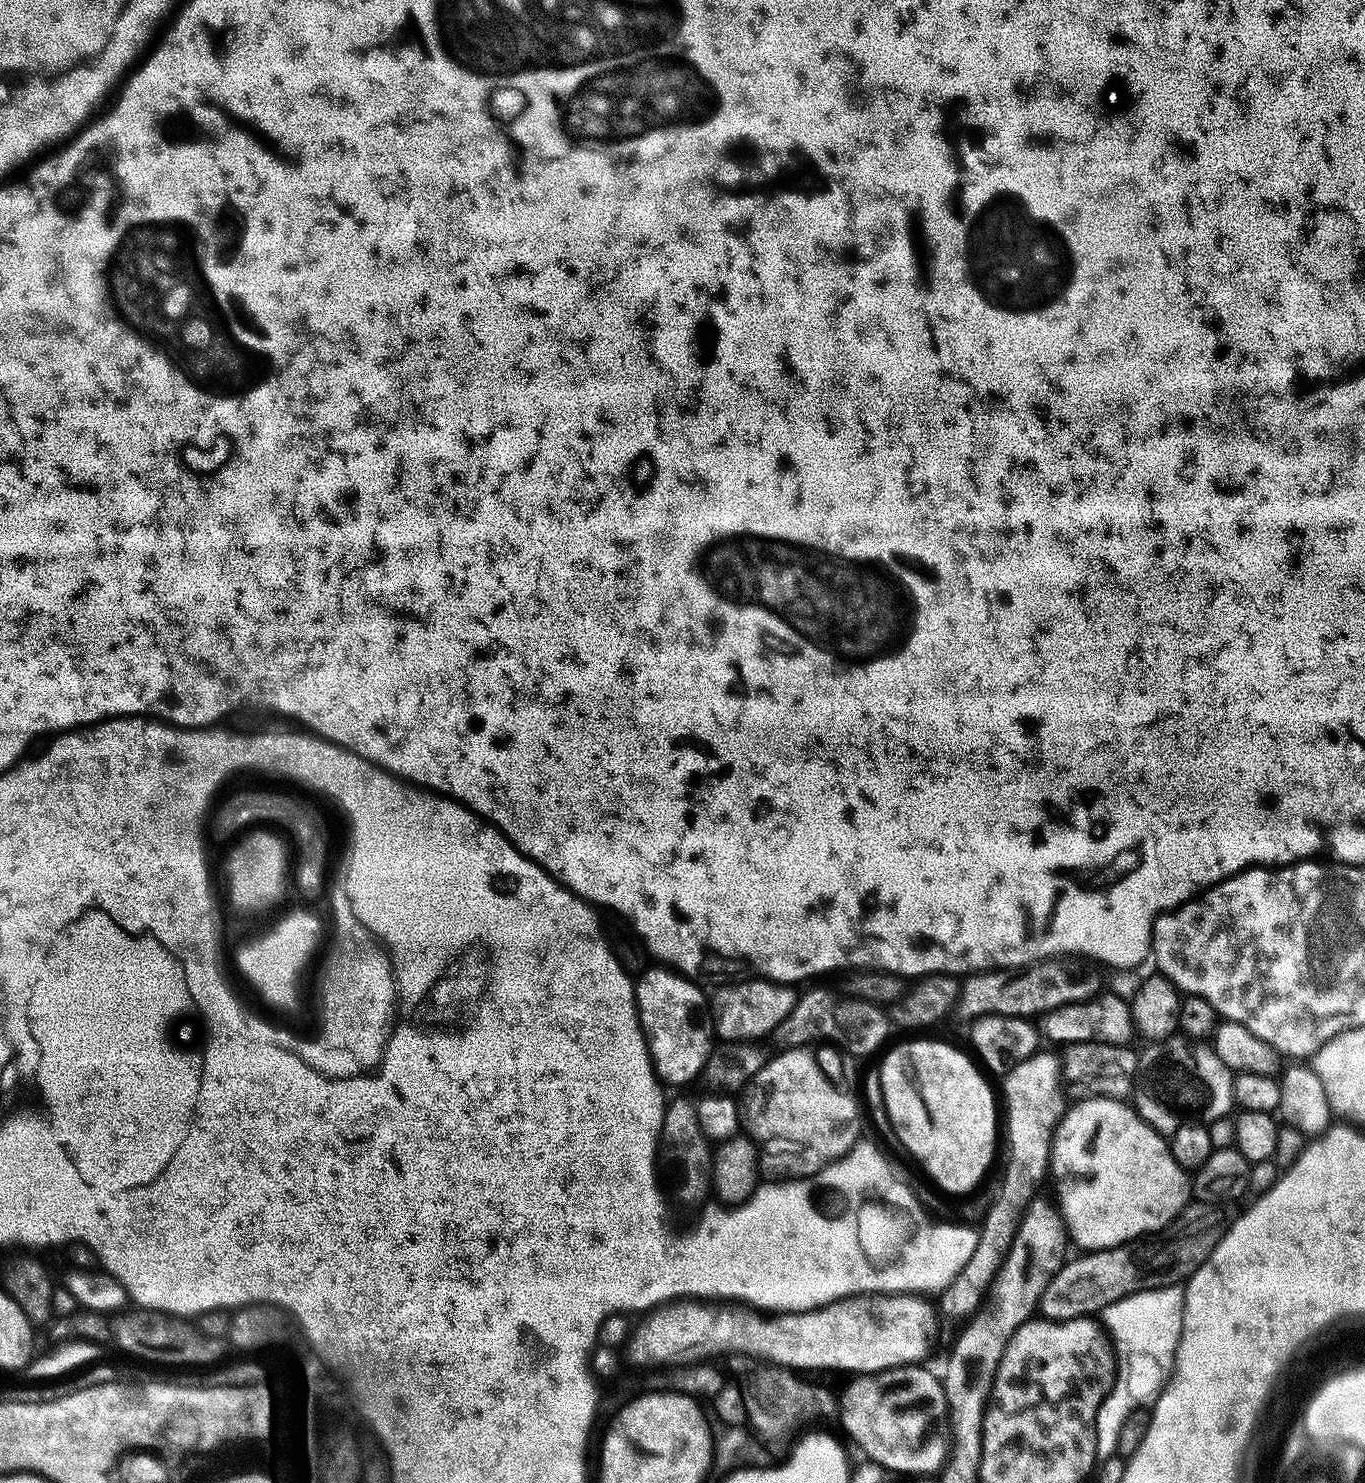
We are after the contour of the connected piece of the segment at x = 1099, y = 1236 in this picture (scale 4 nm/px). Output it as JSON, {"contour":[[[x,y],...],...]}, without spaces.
{"contour":[[[1092,1096],[1080,1100],[1076,1105],[1069,1107],[1064,1113],[1063,1119],[1060,1120],[1059,1126],[1056,1127],[1056,1134],[1052,1137],[1052,1159],[1050,1161],[1050,1172],[1058,1182],[1060,1190],[1060,1200],[1058,1207],[1064,1218],[1064,1225],[1068,1228],[1068,1235],[1071,1243],[1080,1247],[1080,1250],[1097,1252],[1103,1248],[1113,1248],[1119,1244],[1125,1244],[1131,1240],[1138,1240],[1142,1236],[1159,1234],[1175,1220],[1177,1214],[1182,1209],[1187,1208],[1190,1203],[1190,1176],[1185,1172],[1178,1162],[1174,1162],[1174,1154],[1170,1147],[1169,1141],[1160,1133],[1156,1132],[1151,1126],[1140,1117],[1135,1107],[1124,1100],[1113,1100],[1111,1096]]]}

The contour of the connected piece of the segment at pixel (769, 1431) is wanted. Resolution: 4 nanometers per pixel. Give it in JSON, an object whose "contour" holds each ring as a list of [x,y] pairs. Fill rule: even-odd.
{"contour":[[[776,1363],[757,1364],[760,1365],[750,1369],[748,1377],[742,1380],[746,1414],[751,1431],[764,1441],[764,1445],[773,1454],[780,1454],[780,1451],[783,1453],[797,1439],[798,1433],[811,1425],[808,1424],[811,1420],[816,1420],[819,1416],[837,1415],[838,1396],[835,1391],[832,1393],[830,1389],[823,1388],[812,1380],[803,1380],[800,1377],[803,1375]]]}

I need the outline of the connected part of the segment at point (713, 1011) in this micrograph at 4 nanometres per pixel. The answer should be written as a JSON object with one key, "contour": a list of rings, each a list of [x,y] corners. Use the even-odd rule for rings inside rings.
{"contour":[[[740,978],[735,982],[728,982],[725,988],[720,988],[710,996],[710,1015],[717,1037],[724,1042],[756,1042],[759,1036],[768,1036],[779,1029],[783,1020],[788,1017],[790,1010],[796,1005],[797,989],[791,984],[777,984],[775,980],[763,978]]]}

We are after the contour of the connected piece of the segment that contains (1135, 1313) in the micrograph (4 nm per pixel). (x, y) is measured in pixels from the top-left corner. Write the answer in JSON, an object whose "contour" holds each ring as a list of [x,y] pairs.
{"contour":[[[1172,1284],[1169,1288],[1155,1288],[1114,1302],[1102,1313],[1103,1331],[1114,1349],[1114,1380],[1117,1385],[1132,1388],[1132,1396],[1109,1394],[1096,1415],[1096,1454],[1101,1461],[1117,1455],[1119,1431],[1132,1411],[1155,1405],[1172,1367],[1180,1345],[1184,1321],[1184,1288]]]}

